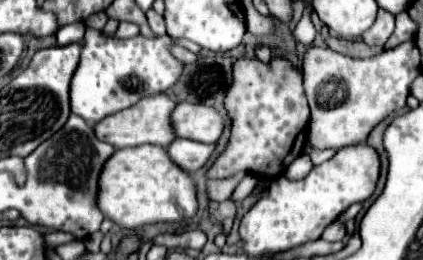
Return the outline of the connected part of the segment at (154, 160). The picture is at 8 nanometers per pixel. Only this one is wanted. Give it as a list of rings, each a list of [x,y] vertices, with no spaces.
[[[140,145],[118,149],[100,171],[100,211],[118,227],[138,229],[160,221],[184,221],[196,213],[196,189],[186,171],[172,163],[166,149]]]

